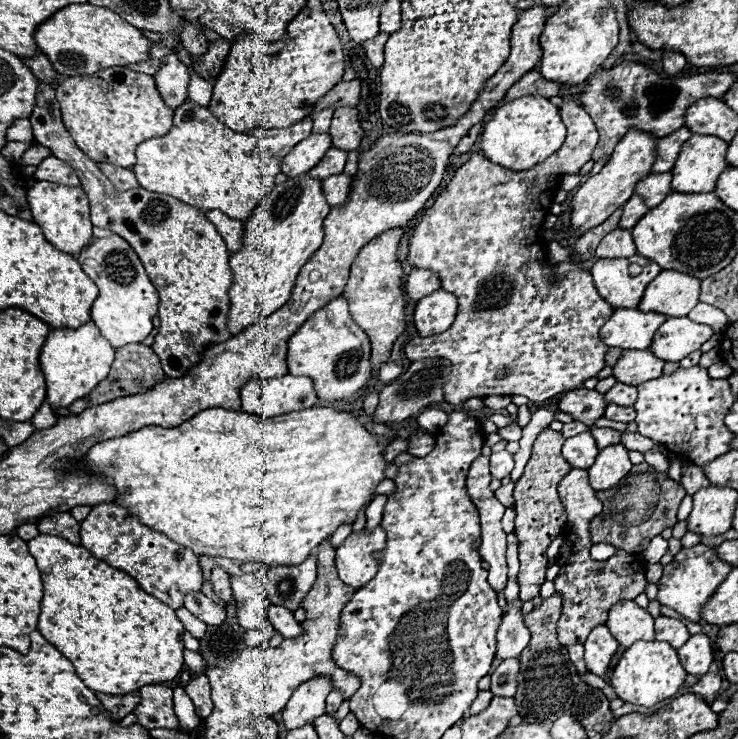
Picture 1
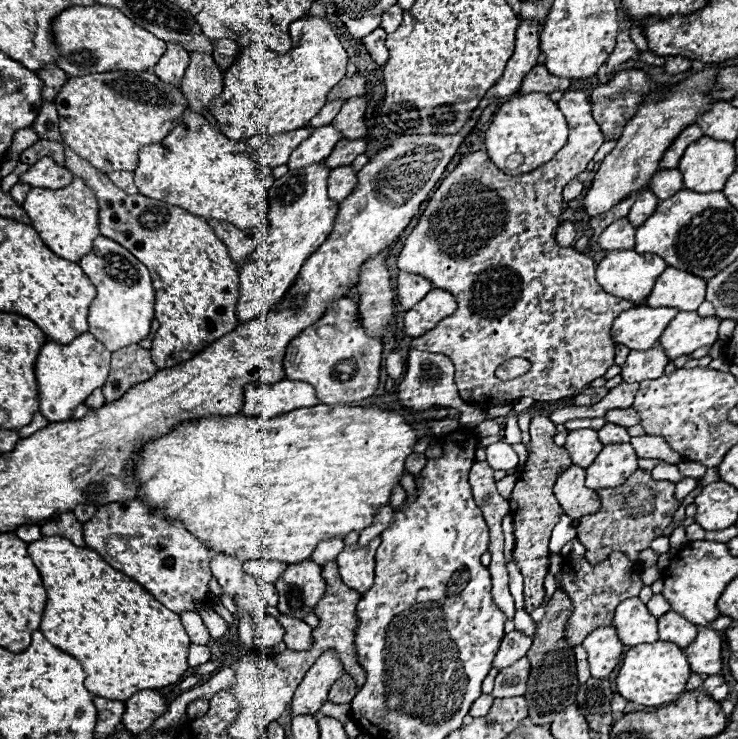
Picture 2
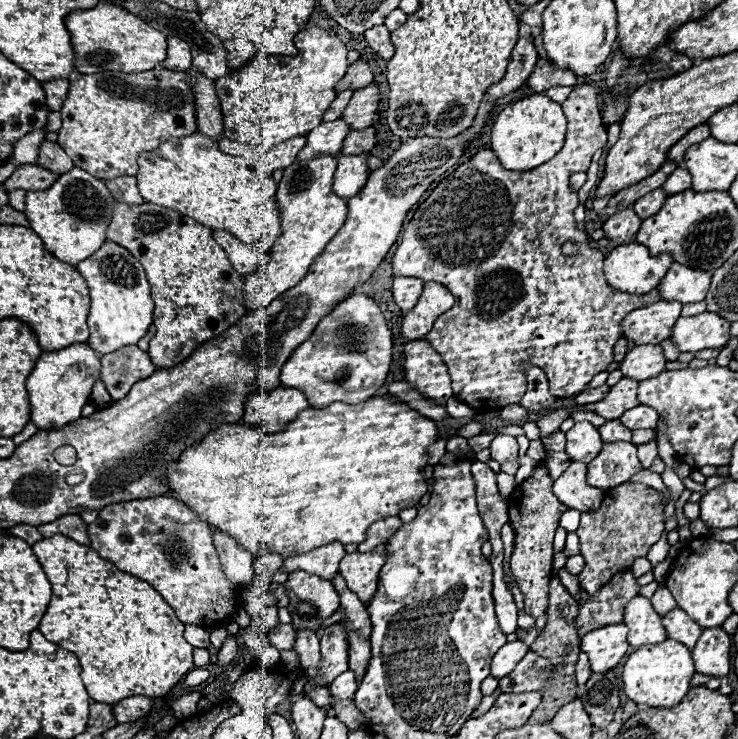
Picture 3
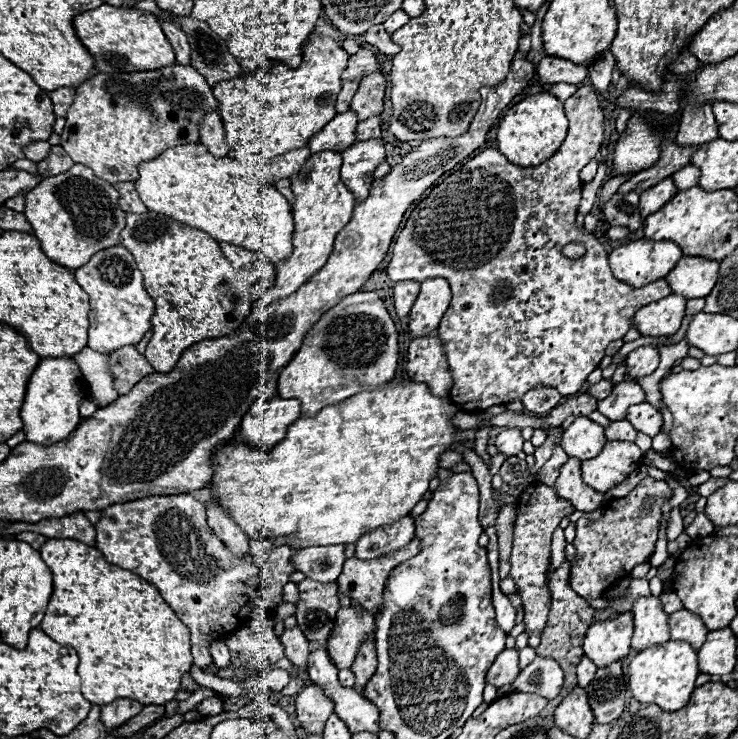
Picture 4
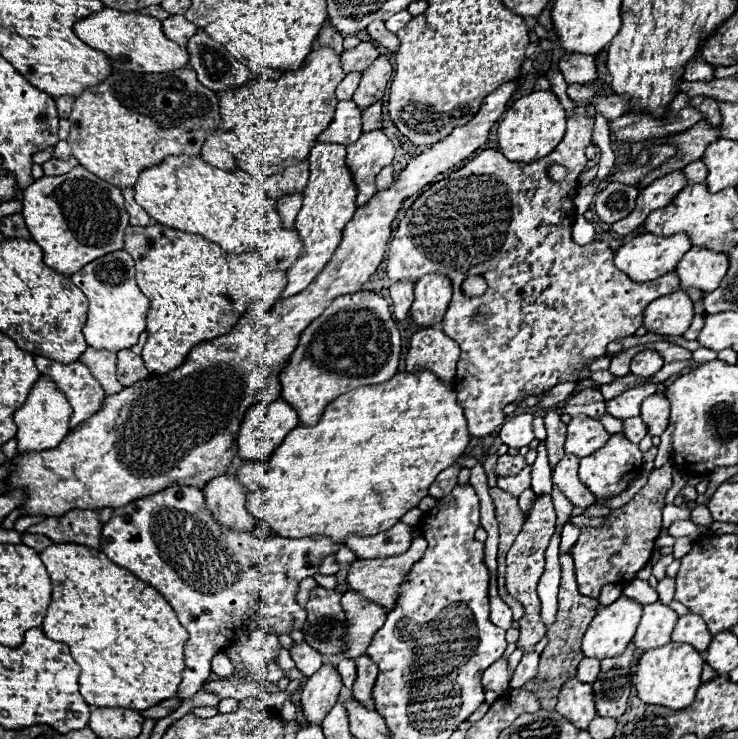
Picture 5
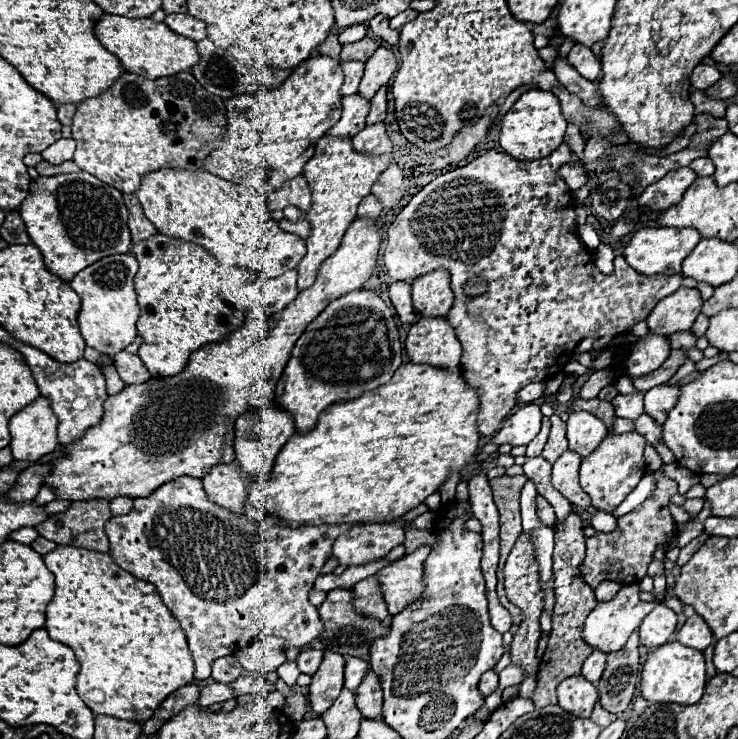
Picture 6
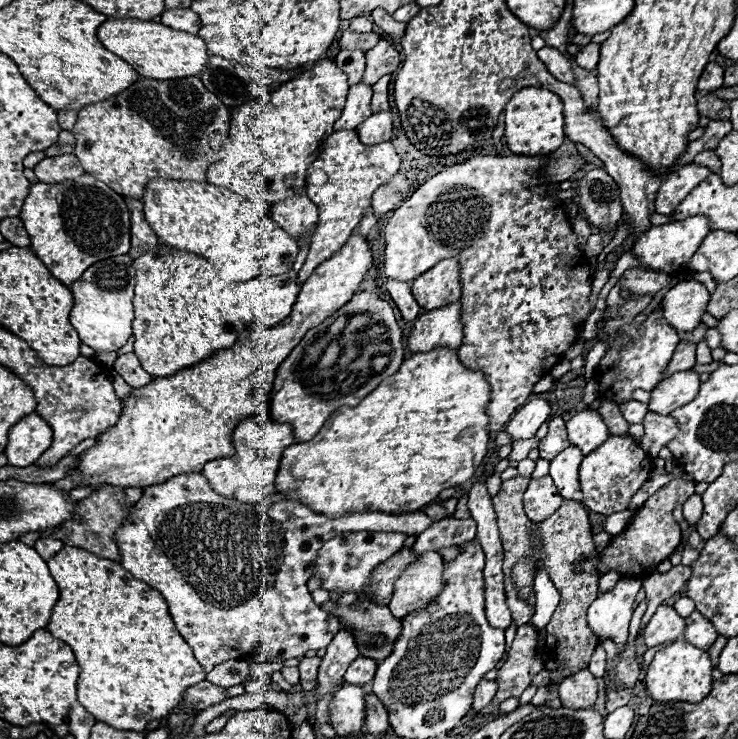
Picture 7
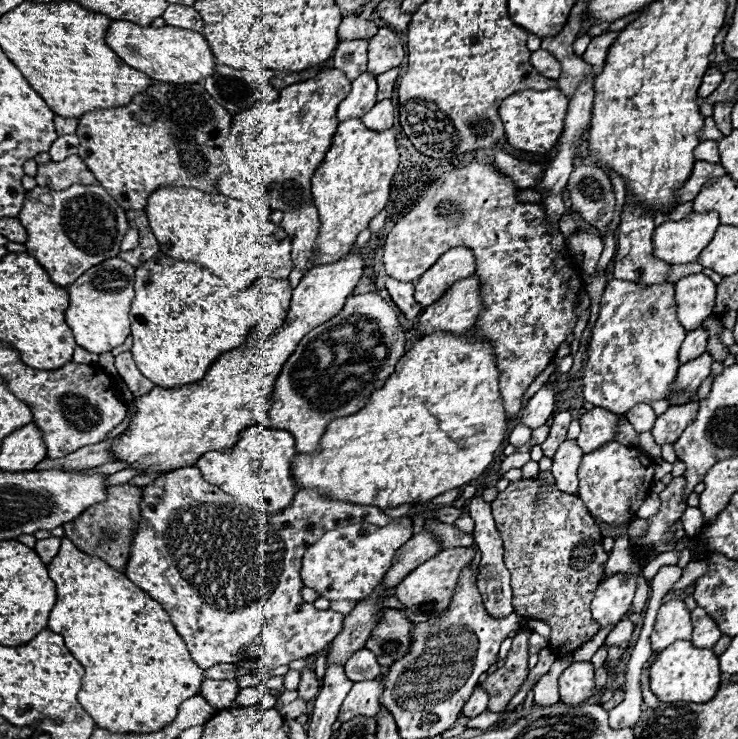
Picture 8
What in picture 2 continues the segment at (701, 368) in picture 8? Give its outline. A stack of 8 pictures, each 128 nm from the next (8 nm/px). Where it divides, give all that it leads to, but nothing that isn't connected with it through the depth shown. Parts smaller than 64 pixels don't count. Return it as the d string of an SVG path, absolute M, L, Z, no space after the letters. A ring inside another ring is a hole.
M616 408L616 410L610 410L606 414L606 420L612 422L612 424L622 424L622 426L630 428L630 426L640 424L640 414L634 408L626 408L626 410L618 410Z

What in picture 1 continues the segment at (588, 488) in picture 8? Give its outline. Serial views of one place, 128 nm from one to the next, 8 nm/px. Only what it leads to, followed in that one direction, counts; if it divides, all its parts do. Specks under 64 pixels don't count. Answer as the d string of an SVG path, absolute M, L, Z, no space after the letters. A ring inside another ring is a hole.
M622 444L606 446L596 456L596 462L590 466L590 486L594 490L610 490L618 484L632 468L628 450Z

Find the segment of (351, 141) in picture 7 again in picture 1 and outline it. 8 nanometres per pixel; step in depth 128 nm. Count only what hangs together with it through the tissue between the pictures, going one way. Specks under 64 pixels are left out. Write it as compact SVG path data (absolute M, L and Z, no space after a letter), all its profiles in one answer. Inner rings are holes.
M304 174L276 184L258 212L246 220L242 250L230 256L234 284L230 288L228 330L232 334L262 322L288 302L300 268L322 246L322 222L330 214L330 206L322 194L320 178Z

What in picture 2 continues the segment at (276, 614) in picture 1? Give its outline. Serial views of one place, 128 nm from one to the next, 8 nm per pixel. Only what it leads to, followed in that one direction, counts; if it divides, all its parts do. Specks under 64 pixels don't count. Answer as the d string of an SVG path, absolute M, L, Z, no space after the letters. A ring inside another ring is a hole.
M280 616L278 622L286 630L284 642L286 642L286 646L290 650L302 650L302 652L306 652L314 644L314 640L312 640L312 628L306 622L294 620L290 616Z

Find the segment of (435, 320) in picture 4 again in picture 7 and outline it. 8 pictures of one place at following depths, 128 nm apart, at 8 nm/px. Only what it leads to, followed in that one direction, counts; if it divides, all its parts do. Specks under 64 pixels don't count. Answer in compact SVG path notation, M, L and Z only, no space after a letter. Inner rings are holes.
M446 258L414 280L412 294L424 310L430 310L458 300L460 288L460 262L458 258Z

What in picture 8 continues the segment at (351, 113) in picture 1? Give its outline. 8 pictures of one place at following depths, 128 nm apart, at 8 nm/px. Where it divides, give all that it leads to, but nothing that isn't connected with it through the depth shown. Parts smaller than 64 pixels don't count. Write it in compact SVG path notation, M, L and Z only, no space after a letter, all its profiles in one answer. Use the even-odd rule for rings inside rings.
M382 26L378 34L370 38L368 72L378 76L390 68L400 66L402 60L404 60L404 44L400 36L392 28Z

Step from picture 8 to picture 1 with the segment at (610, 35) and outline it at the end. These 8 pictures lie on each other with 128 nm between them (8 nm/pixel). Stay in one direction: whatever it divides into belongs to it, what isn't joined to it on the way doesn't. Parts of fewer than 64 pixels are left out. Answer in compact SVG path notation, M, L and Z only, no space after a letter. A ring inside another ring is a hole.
M530 70L528 74L524 74L504 96L504 102L510 102L514 98L522 98L522 96L528 96L528 94L538 94L538 96L558 96L558 90L560 90L562 84L558 82L552 82L552 80L546 80L538 70Z

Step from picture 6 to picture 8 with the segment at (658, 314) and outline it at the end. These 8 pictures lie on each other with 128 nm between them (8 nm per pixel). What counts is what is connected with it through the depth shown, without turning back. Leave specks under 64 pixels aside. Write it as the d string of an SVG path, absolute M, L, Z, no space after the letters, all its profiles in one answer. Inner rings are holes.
M692 274L676 284L676 304L678 320L690 330L702 326L702 322L712 314L716 300L716 284L704 274Z

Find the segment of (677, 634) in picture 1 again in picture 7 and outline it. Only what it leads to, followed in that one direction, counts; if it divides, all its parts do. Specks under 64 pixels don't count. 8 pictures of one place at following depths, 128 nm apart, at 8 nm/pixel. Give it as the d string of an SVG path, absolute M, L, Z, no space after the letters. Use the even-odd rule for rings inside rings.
M692 612L686 618L684 640L690 642L692 646L698 646L700 650L708 650L714 644L716 638L718 638L718 632L714 630L714 626L700 612Z

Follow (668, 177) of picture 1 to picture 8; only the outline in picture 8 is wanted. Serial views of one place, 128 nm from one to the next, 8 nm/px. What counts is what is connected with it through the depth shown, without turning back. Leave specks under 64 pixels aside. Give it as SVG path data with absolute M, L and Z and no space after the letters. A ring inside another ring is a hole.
M704 140L696 146L694 150L694 158L696 160L704 160L704 162L720 162L720 154L718 154L718 140Z

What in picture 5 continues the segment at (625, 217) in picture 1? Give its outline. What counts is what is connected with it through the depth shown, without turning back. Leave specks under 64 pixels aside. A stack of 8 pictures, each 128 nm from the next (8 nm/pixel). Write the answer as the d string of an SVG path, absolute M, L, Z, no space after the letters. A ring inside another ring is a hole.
M676 170L664 178L654 180L652 184L648 184L646 188L640 190L640 194L636 198L636 208L630 212L628 218L618 220L614 224L614 232L620 236L634 232L640 224L644 224L644 220L648 218L650 212L670 204L684 186L686 186L686 177L682 170Z

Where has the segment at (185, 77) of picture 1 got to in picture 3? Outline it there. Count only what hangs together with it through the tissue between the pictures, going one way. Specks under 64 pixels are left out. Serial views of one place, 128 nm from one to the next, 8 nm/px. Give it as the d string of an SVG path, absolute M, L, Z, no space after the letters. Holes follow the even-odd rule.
M168 36L168 58L160 64L162 68L168 70L188 70L192 66L192 56L190 56L190 46L184 40L178 40L174 36Z

